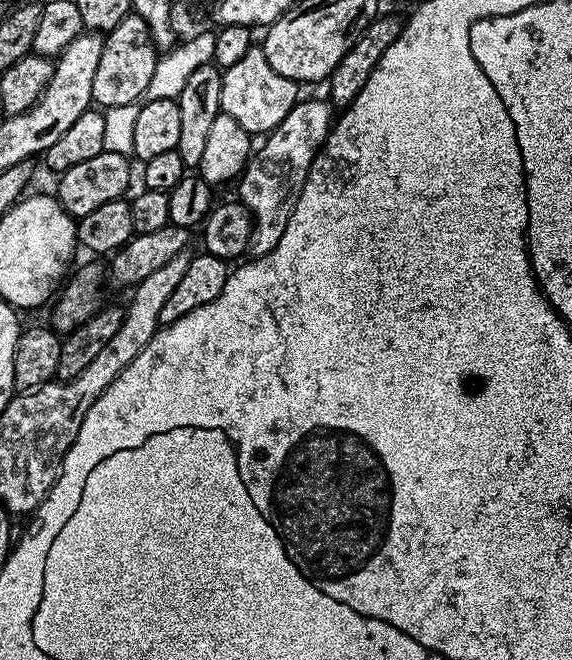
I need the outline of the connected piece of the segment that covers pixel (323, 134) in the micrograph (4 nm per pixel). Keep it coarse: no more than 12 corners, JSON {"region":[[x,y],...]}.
{"region":[[301,98],[238,177],[247,255],[268,256],[332,131]]}

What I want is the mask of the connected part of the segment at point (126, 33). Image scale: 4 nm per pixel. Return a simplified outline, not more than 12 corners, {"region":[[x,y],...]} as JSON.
{"region":[[135,14],[104,36],[93,101],[137,103],[158,49]]}

